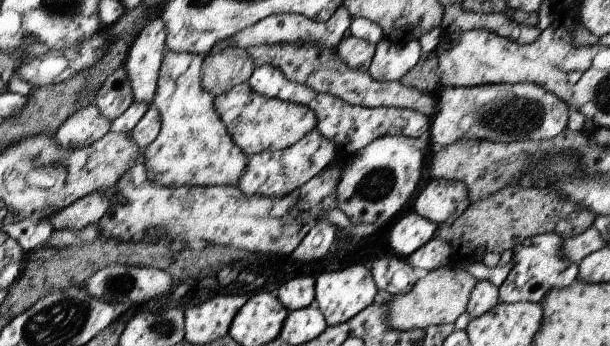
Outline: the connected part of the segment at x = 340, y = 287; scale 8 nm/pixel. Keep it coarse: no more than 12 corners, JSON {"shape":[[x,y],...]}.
{"shape":[[359,263],[321,273],[314,305],[328,326],[346,323],[378,293]]}

